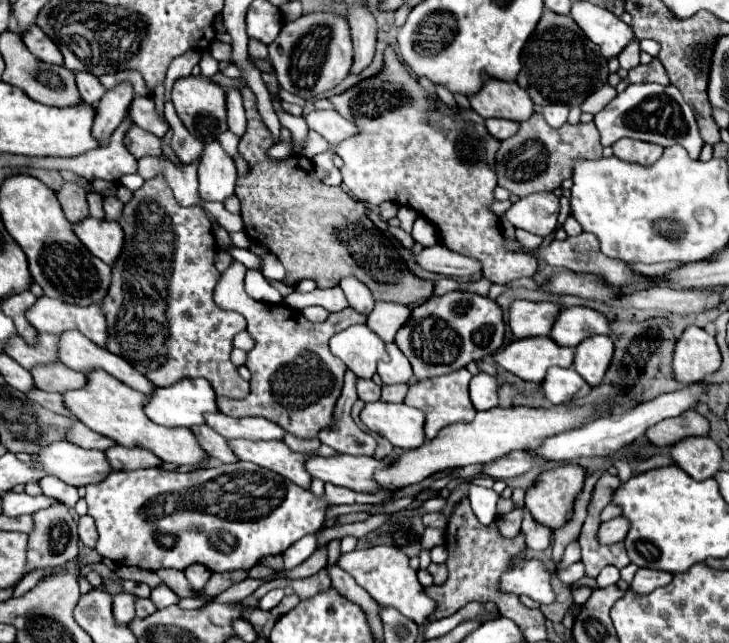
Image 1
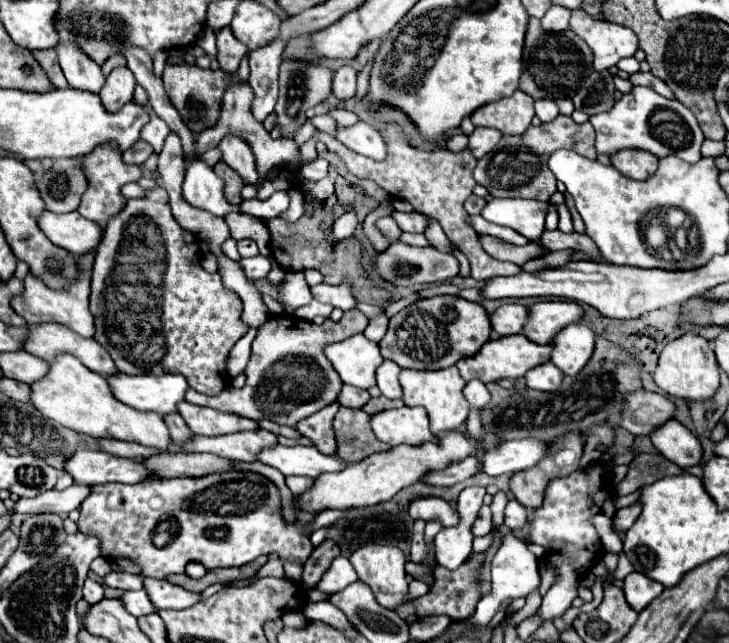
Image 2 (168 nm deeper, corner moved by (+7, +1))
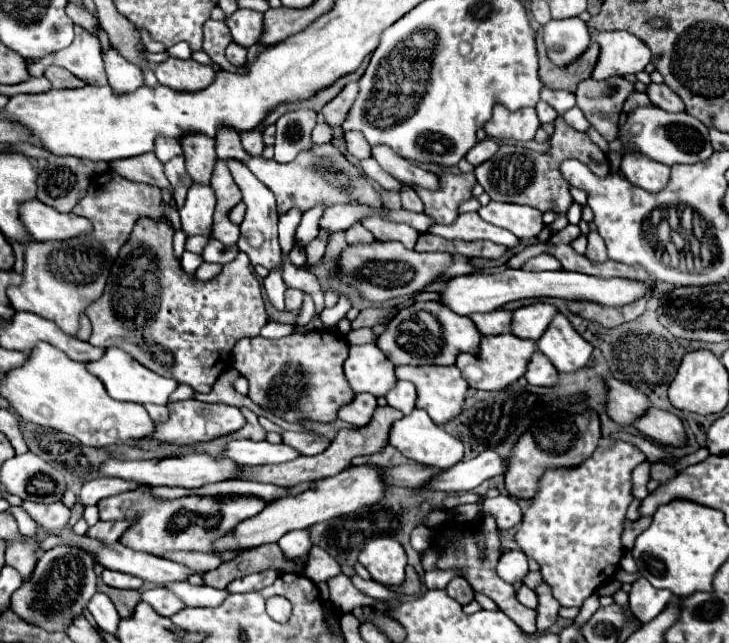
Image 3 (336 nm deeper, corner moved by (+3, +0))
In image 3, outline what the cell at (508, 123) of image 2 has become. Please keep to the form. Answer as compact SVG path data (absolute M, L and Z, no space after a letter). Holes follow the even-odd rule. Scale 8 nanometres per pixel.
M494 105L494 115L484 125L484 131L494 139L512 139L512 141L526 143L534 139L538 127L540 121L534 107L508 111L502 105Z

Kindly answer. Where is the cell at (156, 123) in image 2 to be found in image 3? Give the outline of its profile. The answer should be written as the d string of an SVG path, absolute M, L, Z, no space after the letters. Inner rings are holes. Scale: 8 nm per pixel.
M156 137L156 149L154 149L156 157L166 163L176 155L182 155L182 147L178 141L172 141L172 137Z

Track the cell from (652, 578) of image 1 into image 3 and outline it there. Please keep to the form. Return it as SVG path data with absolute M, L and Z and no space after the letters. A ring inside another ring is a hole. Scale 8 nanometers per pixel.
M638 577L632 583L632 589L628 593L630 609L640 619L640 623L654 619L668 605L670 599L672 599L670 591L648 585L648 581L644 581L644 577Z

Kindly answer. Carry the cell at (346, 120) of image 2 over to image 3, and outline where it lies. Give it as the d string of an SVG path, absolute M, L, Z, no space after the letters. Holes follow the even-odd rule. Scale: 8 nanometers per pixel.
M352 131L352 133L344 133L344 141L348 151L356 157L356 159L366 159L370 157L370 145L368 141L364 141L364 137L360 137L360 133Z

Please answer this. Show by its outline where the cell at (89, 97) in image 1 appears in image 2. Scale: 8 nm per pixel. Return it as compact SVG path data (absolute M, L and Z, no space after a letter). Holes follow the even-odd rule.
M64 42L56 48L60 68L70 84L70 88L80 88L88 92L100 92L104 84L104 74L100 66L86 54L76 42Z

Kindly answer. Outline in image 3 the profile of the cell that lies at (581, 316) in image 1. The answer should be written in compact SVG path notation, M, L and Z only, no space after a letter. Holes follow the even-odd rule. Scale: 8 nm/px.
M532 303L514 311L512 317L512 333L520 339L538 341L552 319L558 315L558 309L550 303Z

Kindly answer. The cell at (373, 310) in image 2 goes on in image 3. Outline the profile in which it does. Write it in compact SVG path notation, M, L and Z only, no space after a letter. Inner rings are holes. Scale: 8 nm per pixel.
M358 329L358 331L350 331L348 335L348 343L350 345L360 345L360 343L376 343L376 335L372 329Z

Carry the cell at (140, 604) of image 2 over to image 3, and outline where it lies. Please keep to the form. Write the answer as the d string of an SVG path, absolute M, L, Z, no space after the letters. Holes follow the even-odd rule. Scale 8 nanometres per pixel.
M166 587L144 591L142 601L152 605L152 609L156 609L156 613L160 613L162 617L172 617L176 611L184 609L184 603L174 593L170 593Z

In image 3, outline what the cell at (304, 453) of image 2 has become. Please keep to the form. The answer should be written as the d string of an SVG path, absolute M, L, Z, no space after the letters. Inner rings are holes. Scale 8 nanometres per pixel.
M232 441L226 455L240 465L266 465L266 463L288 463L300 457L290 445L274 445L268 441Z

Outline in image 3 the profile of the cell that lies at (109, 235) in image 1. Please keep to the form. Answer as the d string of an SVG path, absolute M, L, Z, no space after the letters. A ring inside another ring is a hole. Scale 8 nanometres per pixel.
M26 201L20 219L36 241L68 241L92 231L92 223L74 213L60 213L42 201Z

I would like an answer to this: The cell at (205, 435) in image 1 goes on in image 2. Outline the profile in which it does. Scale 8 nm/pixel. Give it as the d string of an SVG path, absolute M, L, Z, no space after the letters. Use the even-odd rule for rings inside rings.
M170 412L170 414L162 416L162 420L166 422L166 426L168 426L168 430L170 430L170 438L172 438L176 444L182 444L184 440L188 440L188 438L192 436L190 428L184 424L184 420L182 420L180 414Z

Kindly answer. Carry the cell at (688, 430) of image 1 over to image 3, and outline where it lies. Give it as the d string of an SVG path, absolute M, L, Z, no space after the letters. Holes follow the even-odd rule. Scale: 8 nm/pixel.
M608 381L608 415L618 425L632 425L652 407L648 395L624 381Z

